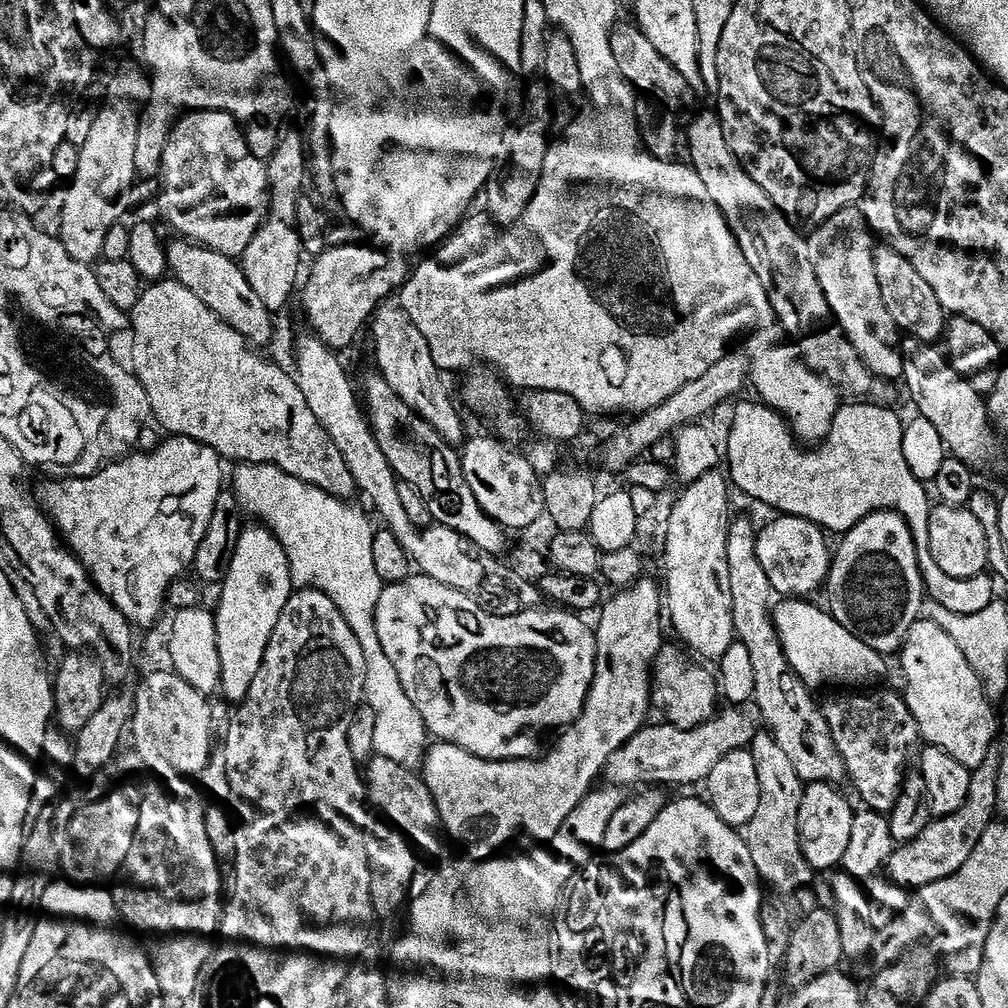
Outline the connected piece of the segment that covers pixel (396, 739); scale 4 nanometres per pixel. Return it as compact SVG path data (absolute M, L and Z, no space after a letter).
M240 464L237 469L230 491L245 513L257 516L260 519L257 521L263 522L278 538L286 552L293 585L311 586L328 595L334 606L338 606L342 618L346 618L350 630L354 630L358 646L362 646L362 687L372 711L370 723L374 730L375 755L390 758L398 762L398 766L419 769L430 733L410 698L406 698L402 678L398 678L398 670L394 670L386 658L386 650L382 650L382 642L378 642L376 606L386 585L378 578L378 570L374 570L372 547L377 529L372 528L367 514L355 508L352 502L326 494L273 464Z

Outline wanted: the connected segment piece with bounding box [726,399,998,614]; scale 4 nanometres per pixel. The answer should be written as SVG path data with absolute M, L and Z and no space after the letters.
M755 399L743 400L735 405L737 408L732 412L732 425L728 428L726 472L731 483L735 487L737 484L750 499L757 500L768 508L777 508L775 511L785 516L806 518L828 534L849 532L851 528L858 526L858 522L862 522L862 518L875 512L896 512L912 531L918 554L918 566L924 579L924 591L932 604L946 606L946 610L954 610L954 614L978 614L978 610L986 610L986 606L990 606L993 600L997 599L998 592L992 585L991 575L950 578L950 574L946 574L946 570L942 570L942 566L934 562L934 554L930 550L930 514L934 504L933 501L928 501L929 489L926 484L916 478L906 464L905 455L902 454L906 424L904 420L900 421L900 416L894 409L872 404L876 402L841 403L825 440L805 450L803 447L792 448L792 444L794 445L792 429L780 413Z

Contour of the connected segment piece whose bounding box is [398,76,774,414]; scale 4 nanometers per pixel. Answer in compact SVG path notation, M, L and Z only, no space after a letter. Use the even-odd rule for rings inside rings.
M608 76L602 77L600 84L604 88L609 88L608 96L612 101L609 104L596 104L593 108L586 109L565 130L564 137L561 140L553 139L549 143L546 162L542 166L542 178L538 182L538 190L530 202L530 206L526 206L526 210L517 218L515 224L509 224L501 230L496 221L487 214L481 214L481 216L465 215L464 219L453 228L452 235L431 253L433 256L429 260L422 261L417 268L415 265L411 269L408 281L398 293L398 304L399 307L404 309L404 313L410 318L410 322L414 322L414 326L418 326L418 330L422 330L422 338L426 338L426 346L430 346L430 354L434 354L434 362L440 367L441 373L449 374L448 372L456 372L459 368L464 367L464 369L467 369L469 367L467 364L471 360L481 360L484 363L481 365L491 366L509 385L515 386L517 384L518 387L524 388L523 390L562 390L562 394L570 394L570 398L574 398L584 407L585 413L632 412L631 414L639 414L649 412L662 402L666 402L666 398L670 398L670 394L678 394L678 390L682 390L682 386L686 386L686 382L694 382L694 378L702 378L702 374L706 374L706 370L710 370L710 366L714 366L714 362L721 360L730 351L733 347L732 340L738 339L743 332L756 332L759 328L766 327L768 323L773 323L774 317L770 306L770 298L766 294L762 282L758 282L758 274L754 274L754 270L750 270L750 262L746 262L746 254L742 254L742 246L738 246L738 242L734 238L722 210L718 210L718 206L714 206L710 194L706 194L706 186L703 184L702 178L698 178L696 171L687 163L680 164L681 162L659 160L644 149L644 145L640 143L640 131L636 128L636 114L633 108L634 89L631 84L625 84L619 78L611 80ZM608 127L620 127L620 129L617 132L607 132Z

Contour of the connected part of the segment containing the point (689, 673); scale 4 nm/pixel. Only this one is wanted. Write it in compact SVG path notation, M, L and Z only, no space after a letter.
M665 646L656 656L652 670L652 702L665 721L675 728L696 728L712 719L718 711L718 680L704 668L688 664L688 660L676 648Z

